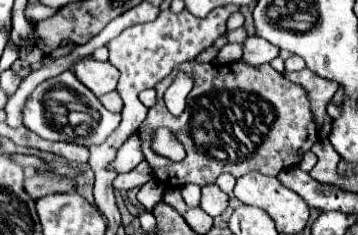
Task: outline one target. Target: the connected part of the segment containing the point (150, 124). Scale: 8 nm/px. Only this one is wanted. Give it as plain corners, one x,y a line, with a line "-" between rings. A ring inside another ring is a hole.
189,60
177,66
169,78
161,80
155,90
157,104
149,108
147,118
139,126
139,138
143,142
145,160
153,168
157,180
167,188
191,182
209,186
215,184
215,178
223,172
233,174
235,178
251,170
277,176
281,170
299,164
303,154
319,140
319,128
305,88
287,80
269,64
253,68
243,62
215,66
-
179,72
189,74
195,80
195,86
187,96
185,112
173,116
163,104
163,94
-
157,128
169,128
183,144
187,156
181,162
173,162
153,152
151,142

